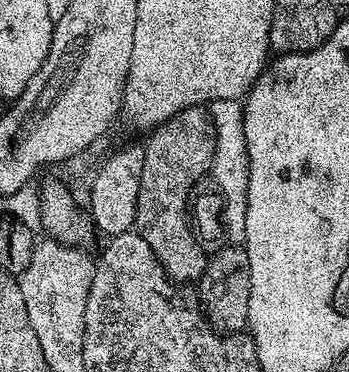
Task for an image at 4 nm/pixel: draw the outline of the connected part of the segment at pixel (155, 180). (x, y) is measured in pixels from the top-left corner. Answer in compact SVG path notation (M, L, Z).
M192 106L156 127L144 143L143 176L139 180L136 233L151 244L174 283L196 283L205 272L207 250L191 227L189 193L200 178L210 173L215 156L215 128L205 106Z

